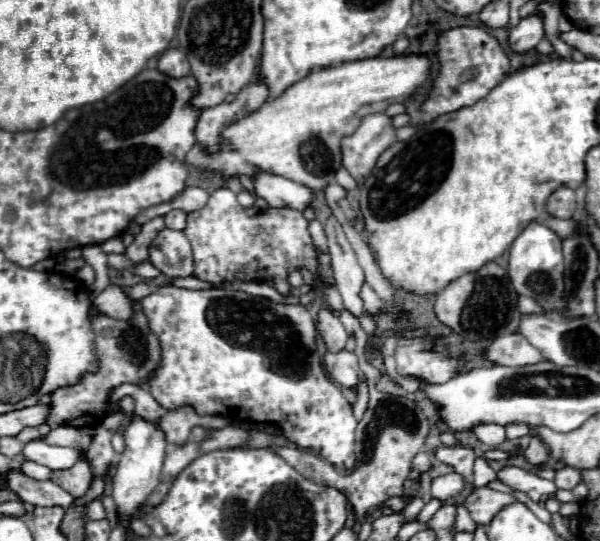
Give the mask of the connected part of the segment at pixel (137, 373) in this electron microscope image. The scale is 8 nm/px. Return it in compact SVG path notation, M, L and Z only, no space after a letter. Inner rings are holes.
M134 300L134 316L130 320L116 320L102 312L92 320L92 328L96 332L96 354L100 360L100 370L96 374L84 374L80 382L68 388L58 388L50 396L50 414L46 424L50 428L58 426L74 426L74 428L96 428L108 416L108 394L112 388L128 382L142 384L148 382L162 358L162 348L158 336L150 330L148 318L142 312L138 300Z

